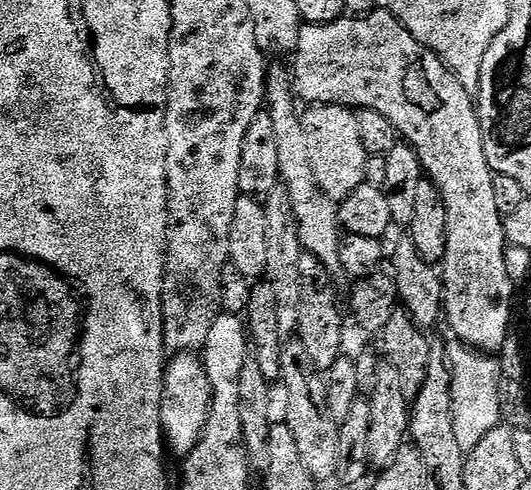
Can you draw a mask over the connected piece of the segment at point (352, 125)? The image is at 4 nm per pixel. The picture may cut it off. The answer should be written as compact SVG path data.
M314 105L302 113L302 126L308 135L308 152L312 154L312 171L316 173L316 183L325 191L327 198L341 203L352 191L366 181L368 158L364 143L360 143L358 114L353 108L344 105Z

